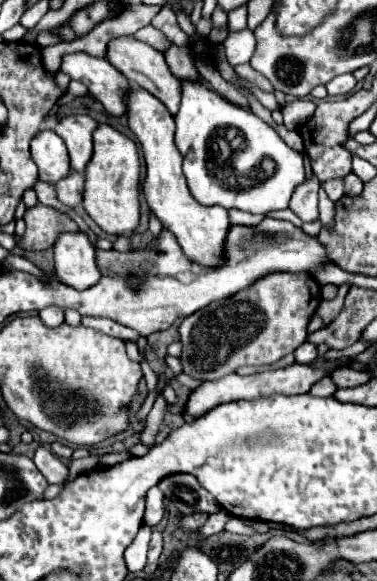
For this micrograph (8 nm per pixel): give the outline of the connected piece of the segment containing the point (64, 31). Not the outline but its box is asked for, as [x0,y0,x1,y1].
[50,20,78,42]

